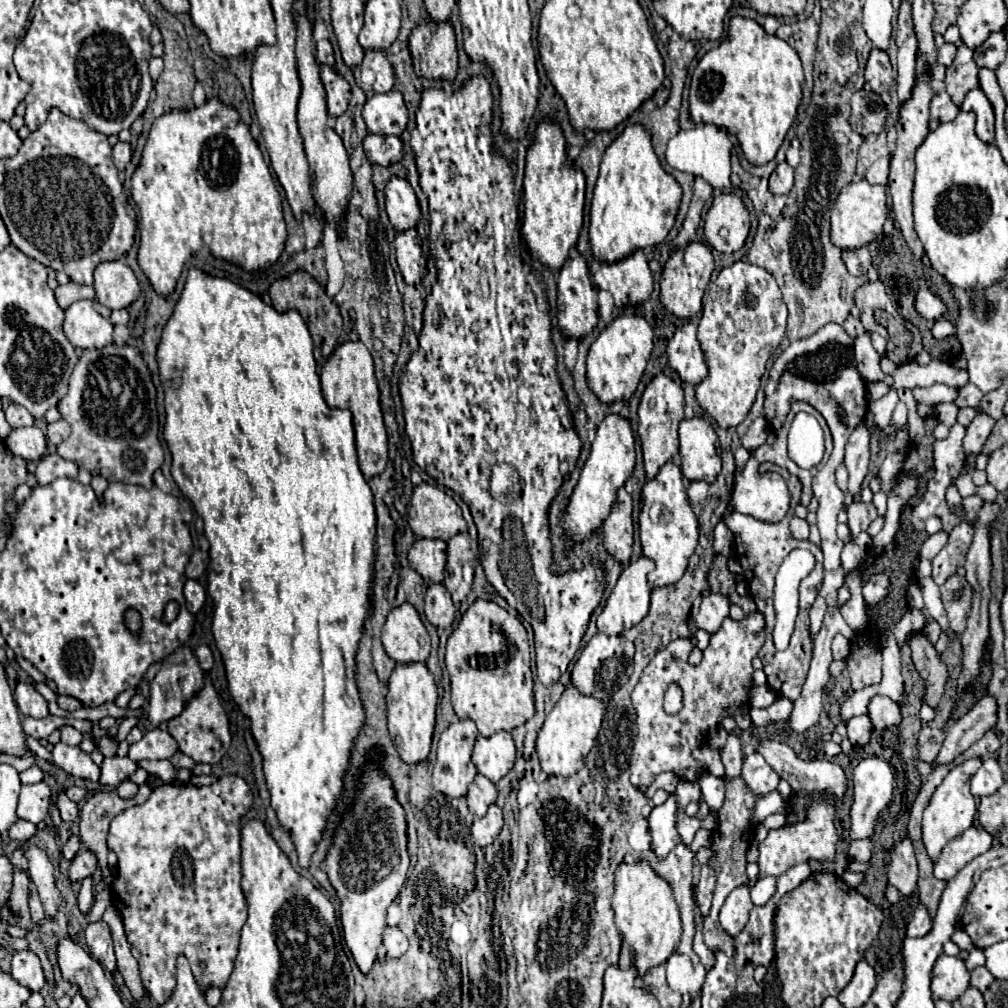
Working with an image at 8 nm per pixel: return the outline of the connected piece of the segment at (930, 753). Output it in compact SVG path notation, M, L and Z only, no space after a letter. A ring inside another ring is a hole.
M922 726L920 736L918 736L918 748L920 748L920 760L934 764L936 756L940 752L940 744L944 742L944 732L938 728Z

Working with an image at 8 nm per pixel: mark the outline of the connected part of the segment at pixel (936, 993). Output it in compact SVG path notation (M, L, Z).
M942 954L932 970L932 998L938 1000L956 1000L970 986L970 972L960 960L960 956Z

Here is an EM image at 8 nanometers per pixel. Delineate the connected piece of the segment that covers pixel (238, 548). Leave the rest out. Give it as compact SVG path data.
M190 268L184 292L162 332L158 366L166 394L164 440L172 454L172 476L180 492L194 504L194 510L204 520L204 534L210 542L212 564L208 566L208 594L216 606L212 634L226 666L228 692L240 712L250 718L250 732L262 756L262 770L278 822L288 830L296 846L298 864L302 868L310 868L312 854L326 834L328 818L344 792L344 776L350 768L354 738L366 722L366 712L356 686L356 650L366 624L366 614L372 608L372 584L376 574L376 512L372 490L358 468L352 414L348 410L332 410L326 406L320 378L316 374L316 360L312 356L312 338L298 312L278 314L252 292L226 278L206 276L198 268Z

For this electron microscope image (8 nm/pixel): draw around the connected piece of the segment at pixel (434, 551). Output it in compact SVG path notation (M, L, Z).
M418 538L408 552L408 562L426 582L442 582L446 566L446 542Z

